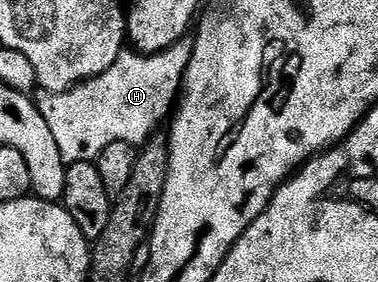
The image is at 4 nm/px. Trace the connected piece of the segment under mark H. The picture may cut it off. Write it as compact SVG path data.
M185 37L159 54L124 52L101 76L93 76L60 94L44 93L37 105L41 116L45 116L45 124L49 124L49 132L53 132L53 140L57 140L64 162L94 162L109 144L118 142L142 147L158 131L155 129L163 117L164 122L168 117L194 51L194 41Z

